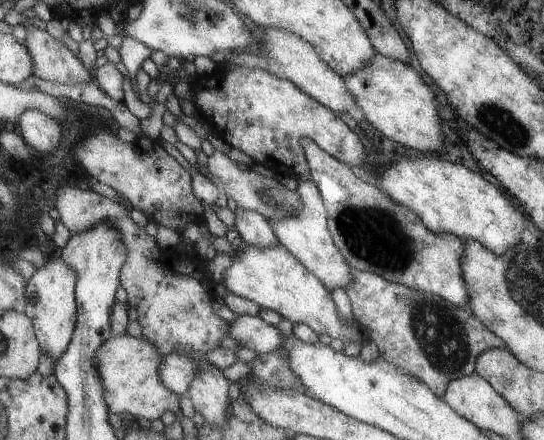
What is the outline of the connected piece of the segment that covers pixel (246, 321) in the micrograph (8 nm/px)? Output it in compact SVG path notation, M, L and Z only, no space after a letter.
M237 315L228 324L227 335L257 353L277 351L281 346L282 333L277 326L266 323L258 315Z

